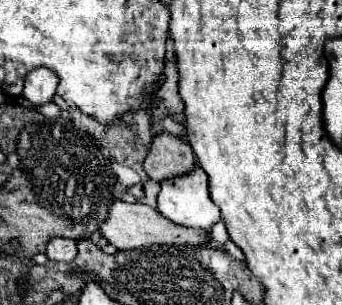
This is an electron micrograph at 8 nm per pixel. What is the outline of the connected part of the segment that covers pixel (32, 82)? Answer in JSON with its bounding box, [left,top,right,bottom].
[22,67,58,105]

